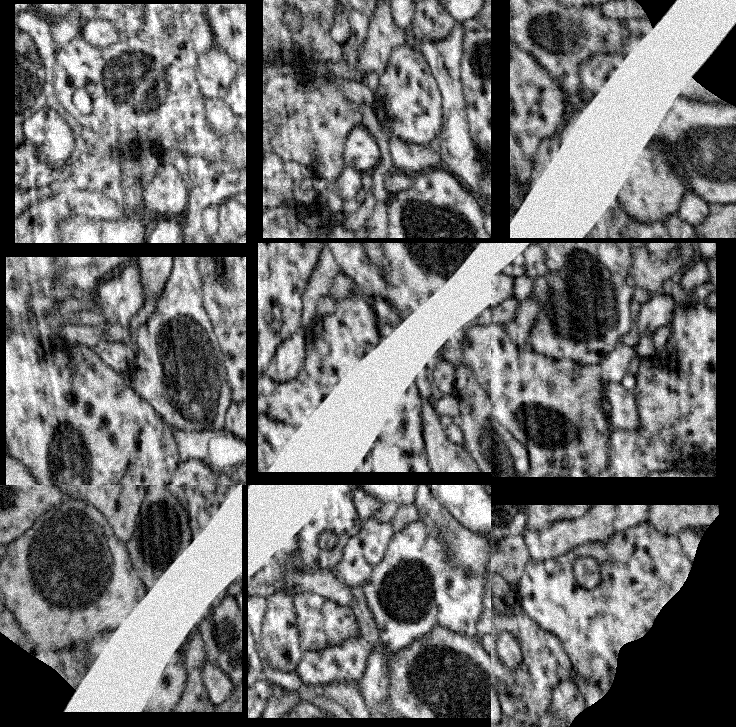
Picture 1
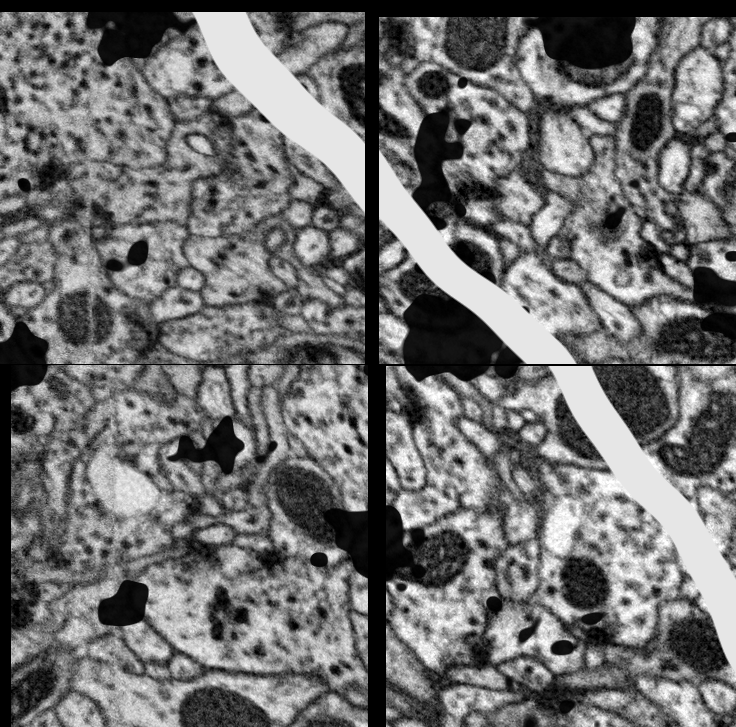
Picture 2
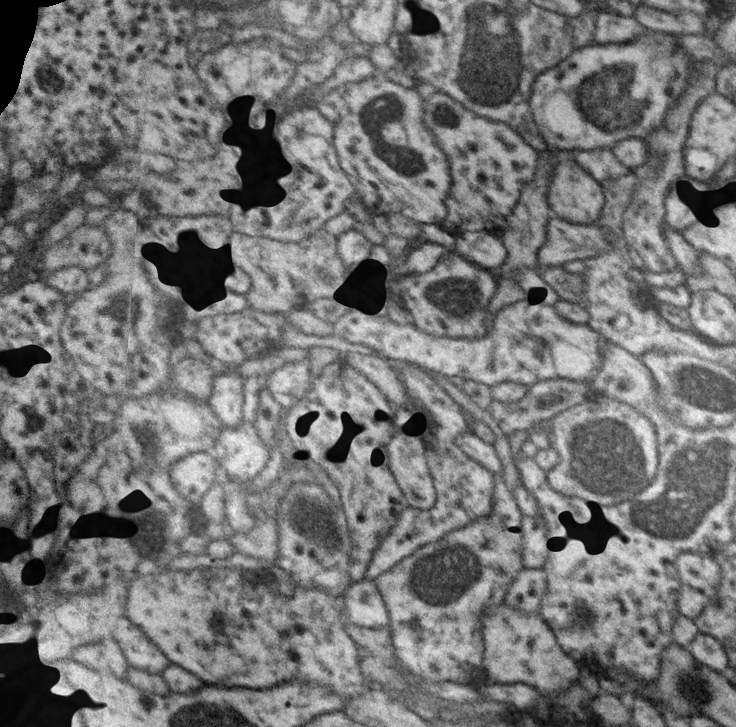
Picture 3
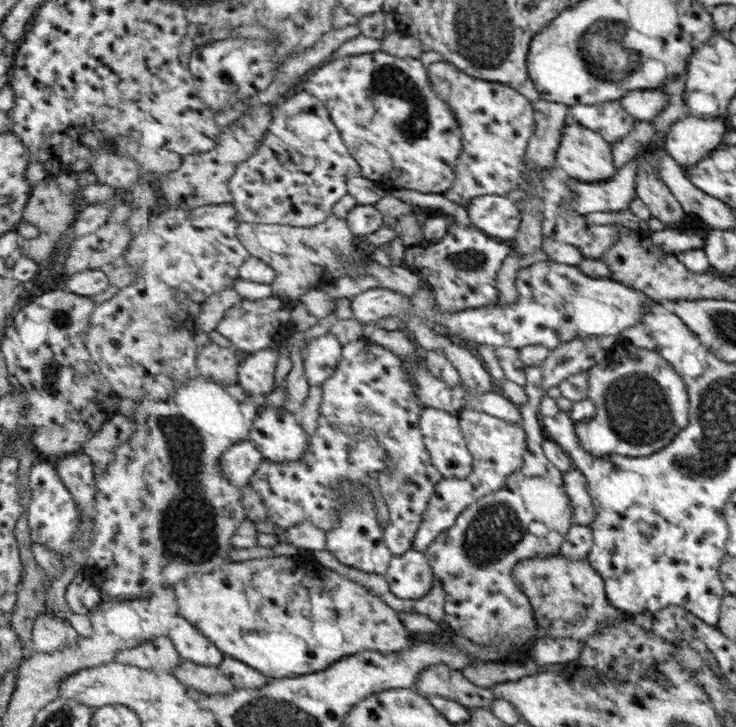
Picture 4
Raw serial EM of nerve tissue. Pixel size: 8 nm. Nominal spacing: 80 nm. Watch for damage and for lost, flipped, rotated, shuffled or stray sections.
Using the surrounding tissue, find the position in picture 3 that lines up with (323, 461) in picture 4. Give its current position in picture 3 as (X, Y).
(287, 479)

